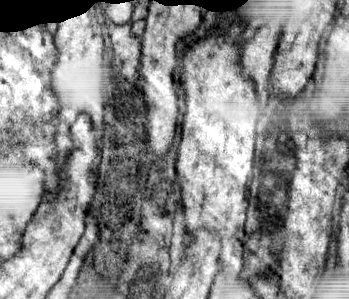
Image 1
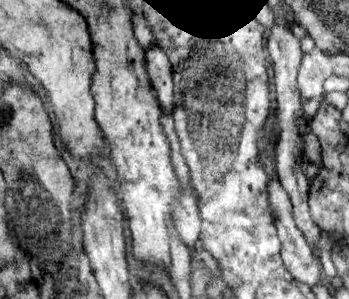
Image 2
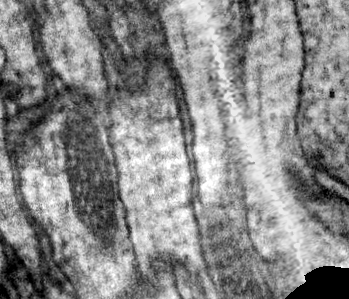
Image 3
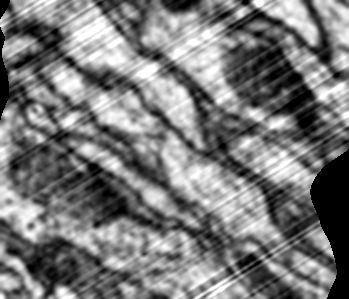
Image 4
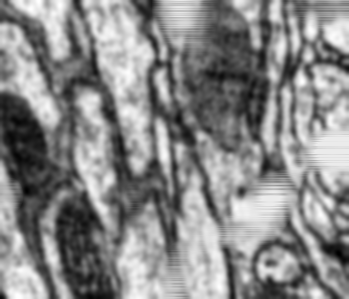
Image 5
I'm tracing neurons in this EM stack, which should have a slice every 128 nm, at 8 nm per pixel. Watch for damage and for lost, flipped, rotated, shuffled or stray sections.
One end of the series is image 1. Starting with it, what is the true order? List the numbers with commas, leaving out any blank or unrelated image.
1, 3, 5, 2, 4

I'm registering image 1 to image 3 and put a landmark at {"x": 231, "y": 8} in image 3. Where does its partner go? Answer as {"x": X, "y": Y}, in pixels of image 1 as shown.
{"x": 110, "y": 81}

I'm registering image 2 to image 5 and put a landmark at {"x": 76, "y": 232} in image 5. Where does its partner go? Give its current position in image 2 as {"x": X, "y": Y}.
{"x": 73, "y": 271}

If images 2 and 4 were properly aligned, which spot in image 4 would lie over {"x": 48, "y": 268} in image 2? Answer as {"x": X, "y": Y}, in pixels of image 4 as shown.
{"x": 284, "y": 91}

